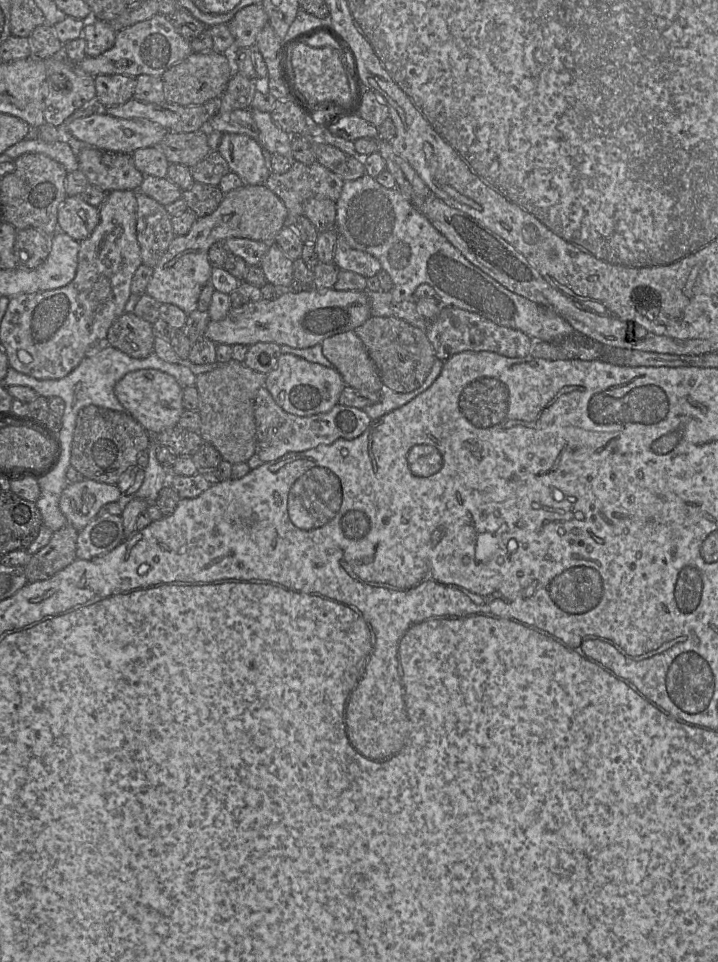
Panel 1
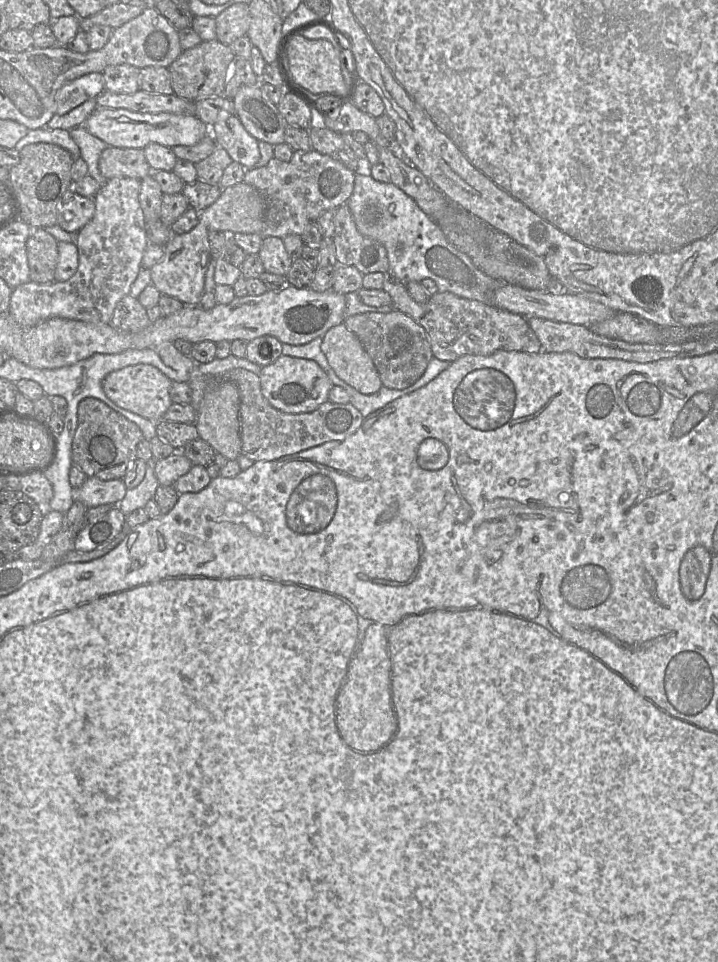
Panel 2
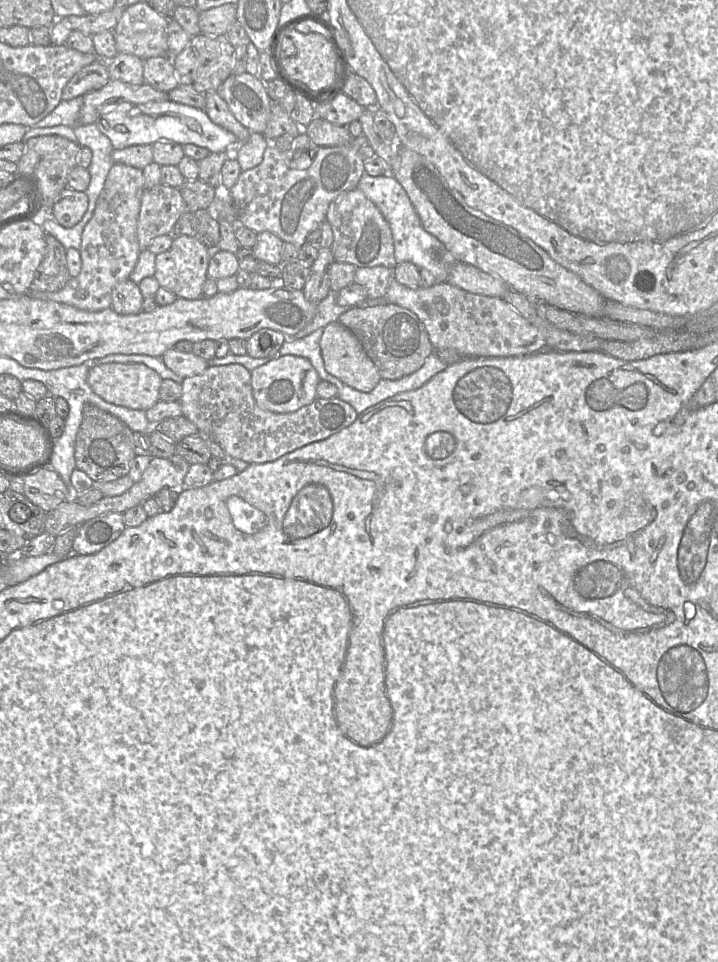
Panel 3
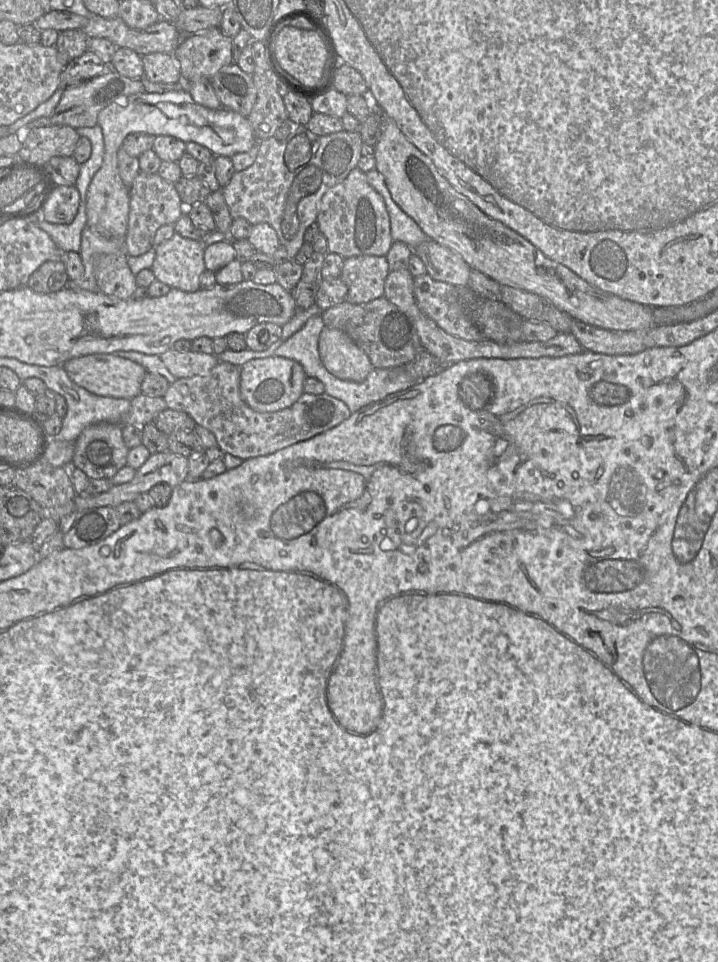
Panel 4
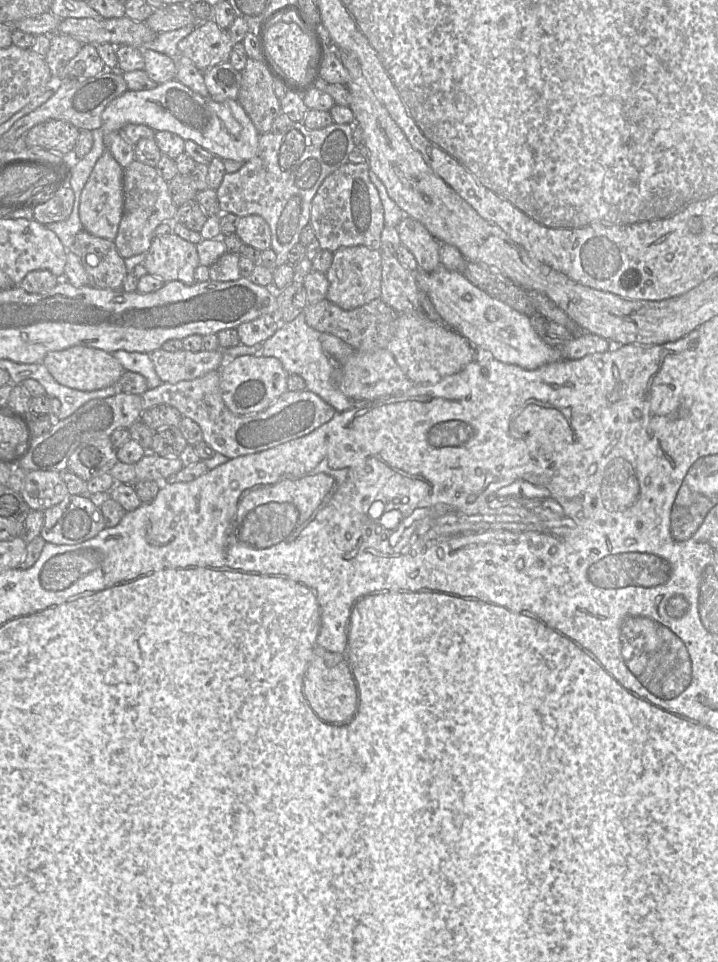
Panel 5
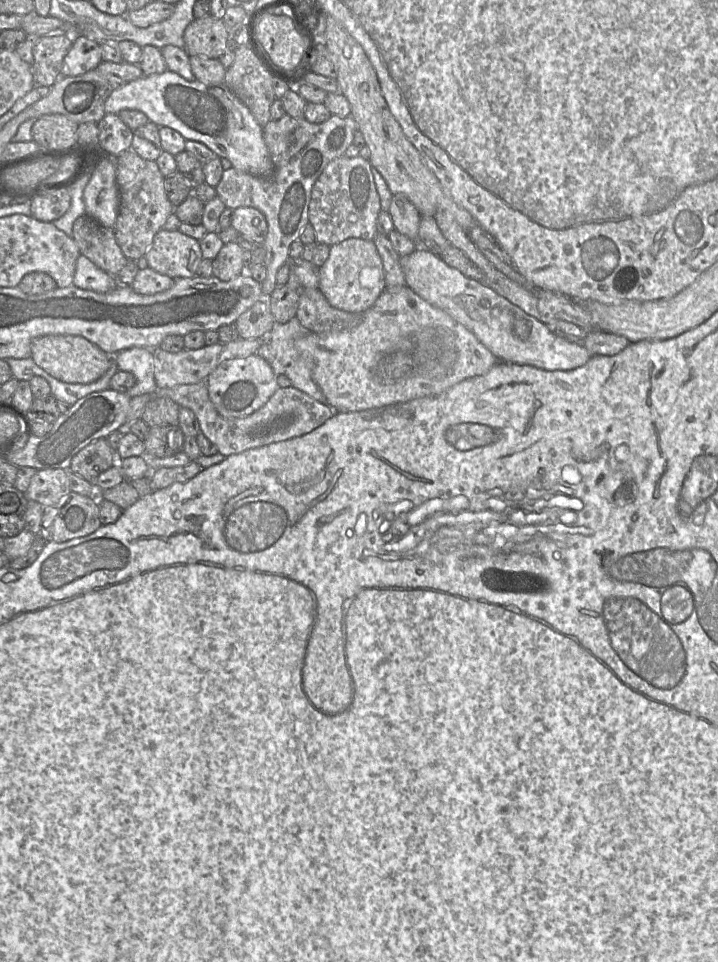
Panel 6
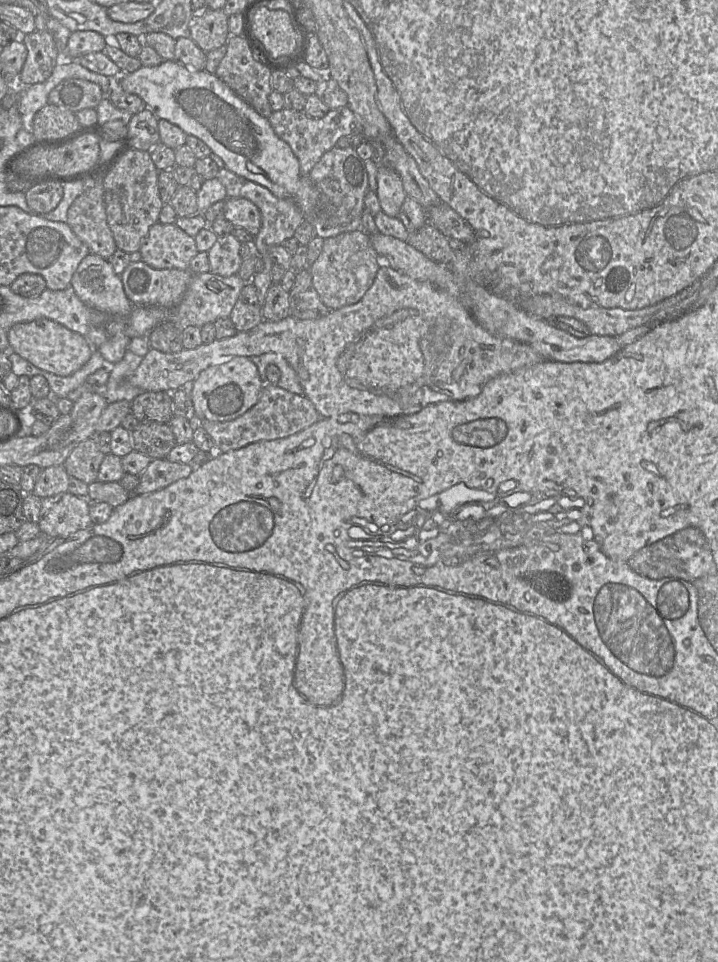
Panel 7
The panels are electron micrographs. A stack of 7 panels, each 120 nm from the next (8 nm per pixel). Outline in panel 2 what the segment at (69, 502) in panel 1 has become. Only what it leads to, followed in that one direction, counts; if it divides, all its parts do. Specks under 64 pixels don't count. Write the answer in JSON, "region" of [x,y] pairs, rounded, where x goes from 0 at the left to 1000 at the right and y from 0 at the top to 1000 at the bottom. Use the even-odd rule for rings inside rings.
{"region":[[[120,497],[110,507],[102,507],[102,522],[114,522],[123,528],[150,524],[164,525],[174,517],[177,506],[171,498],[138,499]]]}

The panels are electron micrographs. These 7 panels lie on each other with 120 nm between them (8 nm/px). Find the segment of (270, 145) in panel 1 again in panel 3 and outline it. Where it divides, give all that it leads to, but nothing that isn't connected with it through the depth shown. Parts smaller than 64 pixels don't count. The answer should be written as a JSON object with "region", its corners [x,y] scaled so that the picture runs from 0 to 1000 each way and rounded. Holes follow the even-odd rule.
{"region":[[[344,75],[322,77],[302,94],[304,98],[316,107],[329,125],[341,131],[350,138],[366,139],[376,122],[377,102],[372,96],[370,86],[359,79]]]}

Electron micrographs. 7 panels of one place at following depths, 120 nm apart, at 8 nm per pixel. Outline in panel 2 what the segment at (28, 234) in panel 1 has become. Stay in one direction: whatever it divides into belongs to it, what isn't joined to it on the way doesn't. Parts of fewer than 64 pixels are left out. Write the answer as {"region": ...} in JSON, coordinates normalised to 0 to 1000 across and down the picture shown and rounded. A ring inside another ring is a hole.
{"region":[[[43,237],[36,252],[42,291],[56,295],[77,292],[82,269],[81,251],[61,237]]]}

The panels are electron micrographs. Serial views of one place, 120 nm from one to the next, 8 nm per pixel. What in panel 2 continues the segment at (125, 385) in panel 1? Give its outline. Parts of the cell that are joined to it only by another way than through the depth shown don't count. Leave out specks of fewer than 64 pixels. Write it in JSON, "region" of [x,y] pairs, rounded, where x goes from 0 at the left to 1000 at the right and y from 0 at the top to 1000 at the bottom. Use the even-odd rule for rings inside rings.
{"region":[[[188,378],[152,388],[142,396],[142,403],[146,411],[167,424],[220,439],[241,419],[235,409],[238,398],[217,381]]]}

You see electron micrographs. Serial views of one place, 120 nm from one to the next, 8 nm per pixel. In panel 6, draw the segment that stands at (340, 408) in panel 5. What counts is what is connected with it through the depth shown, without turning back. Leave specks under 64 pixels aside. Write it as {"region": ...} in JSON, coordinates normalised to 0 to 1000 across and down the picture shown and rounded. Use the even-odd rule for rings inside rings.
{"region":[[[412,330],[401,336],[384,337],[366,352],[357,367],[377,379],[382,390],[398,390],[408,402],[454,420],[450,407],[436,395],[426,375],[411,361],[411,354],[430,345]]]}

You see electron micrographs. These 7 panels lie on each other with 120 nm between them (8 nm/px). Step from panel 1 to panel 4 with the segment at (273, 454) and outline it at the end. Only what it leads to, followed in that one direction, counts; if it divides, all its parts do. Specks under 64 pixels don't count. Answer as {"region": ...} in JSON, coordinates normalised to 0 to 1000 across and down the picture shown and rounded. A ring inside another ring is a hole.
{"region":[[[304,376],[290,388],[249,393],[227,412],[233,424],[266,432],[274,442],[295,449],[311,471],[338,478],[379,472],[411,460],[454,449],[489,432],[483,421],[454,409],[422,409],[404,423],[383,428],[359,428],[338,416],[336,380]]]}

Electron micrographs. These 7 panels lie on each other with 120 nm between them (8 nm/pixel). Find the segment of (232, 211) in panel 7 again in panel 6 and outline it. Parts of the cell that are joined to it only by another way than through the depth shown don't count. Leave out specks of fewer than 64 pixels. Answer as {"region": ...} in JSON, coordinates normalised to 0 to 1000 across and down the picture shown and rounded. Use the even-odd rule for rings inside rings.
{"region":[[[333,215],[325,218],[322,227],[323,236],[361,256],[365,256],[373,241],[369,223],[351,215]]]}

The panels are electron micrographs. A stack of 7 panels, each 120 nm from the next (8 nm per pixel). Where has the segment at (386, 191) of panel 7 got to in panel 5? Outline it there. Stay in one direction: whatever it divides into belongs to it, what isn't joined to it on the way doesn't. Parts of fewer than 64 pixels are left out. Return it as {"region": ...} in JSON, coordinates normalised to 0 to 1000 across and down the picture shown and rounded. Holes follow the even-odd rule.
{"region":[[[564,223],[553,235],[557,249],[577,265],[585,281],[602,283],[613,275],[613,253],[584,230]]]}

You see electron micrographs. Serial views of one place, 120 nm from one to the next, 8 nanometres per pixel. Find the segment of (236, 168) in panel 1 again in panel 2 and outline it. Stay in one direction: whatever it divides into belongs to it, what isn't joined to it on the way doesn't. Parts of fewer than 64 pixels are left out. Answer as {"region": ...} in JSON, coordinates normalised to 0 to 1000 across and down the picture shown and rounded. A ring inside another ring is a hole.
{"region":[[[327,119],[291,132],[301,151],[312,154],[325,167],[341,176],[355,175],[362,165],[361,147],[343,136]]]}

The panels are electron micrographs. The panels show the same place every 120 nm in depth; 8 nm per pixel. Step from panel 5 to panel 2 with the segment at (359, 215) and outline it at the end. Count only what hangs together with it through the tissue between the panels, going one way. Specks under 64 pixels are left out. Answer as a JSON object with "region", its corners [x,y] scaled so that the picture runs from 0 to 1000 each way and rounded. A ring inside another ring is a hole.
{"region":[[[483,211],[467,218],[462,248],[469,274],[493,277],[506,286],[542,282],[538,258],[499,240]]]}

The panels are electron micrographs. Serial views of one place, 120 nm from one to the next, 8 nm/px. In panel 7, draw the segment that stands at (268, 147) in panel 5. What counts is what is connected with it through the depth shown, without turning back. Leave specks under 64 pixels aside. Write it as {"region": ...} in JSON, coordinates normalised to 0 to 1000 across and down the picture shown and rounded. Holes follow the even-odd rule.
{"region":[[[485,111],[460,113],[448,123],[435,123],[423,115],[394,112],[380,115],[373,123],[384,140],[396,146],[407,155],[418,170],[418,180],[429,184],[437,172],[450,160],[468,153],[469,147],[478,141],[504,139],[506,131],[497,120]],[[316,175],[305,176],[302,185],[312,192],[318,206],[341,206],[354,211],[364,221],[364,237],[354,245],[354,262],[365,267],[368,279],[364,283],[352,286],[348,293],[358,304],[359,313],[365,319],[372,302],[379,295],[377,279],[382,271],[375,266],[375,259],[379,256],[393,255],[396,251],[409,245],[412,238],[428,228],[415,212],[404,206],[387,206],[372,195],[338,185]]]}

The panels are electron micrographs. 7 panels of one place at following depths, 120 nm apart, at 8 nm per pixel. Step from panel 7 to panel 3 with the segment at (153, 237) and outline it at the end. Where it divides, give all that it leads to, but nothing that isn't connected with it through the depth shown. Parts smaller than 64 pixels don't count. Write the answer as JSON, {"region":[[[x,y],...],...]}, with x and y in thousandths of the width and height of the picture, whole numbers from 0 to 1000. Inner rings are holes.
{"region":[[[242,245],[238,257],[217,265],[214,288],[224,298],[241,304],[247,309],[273,312],[280,310],[283,296],[290,289],[290,258],[273,246]]]}

